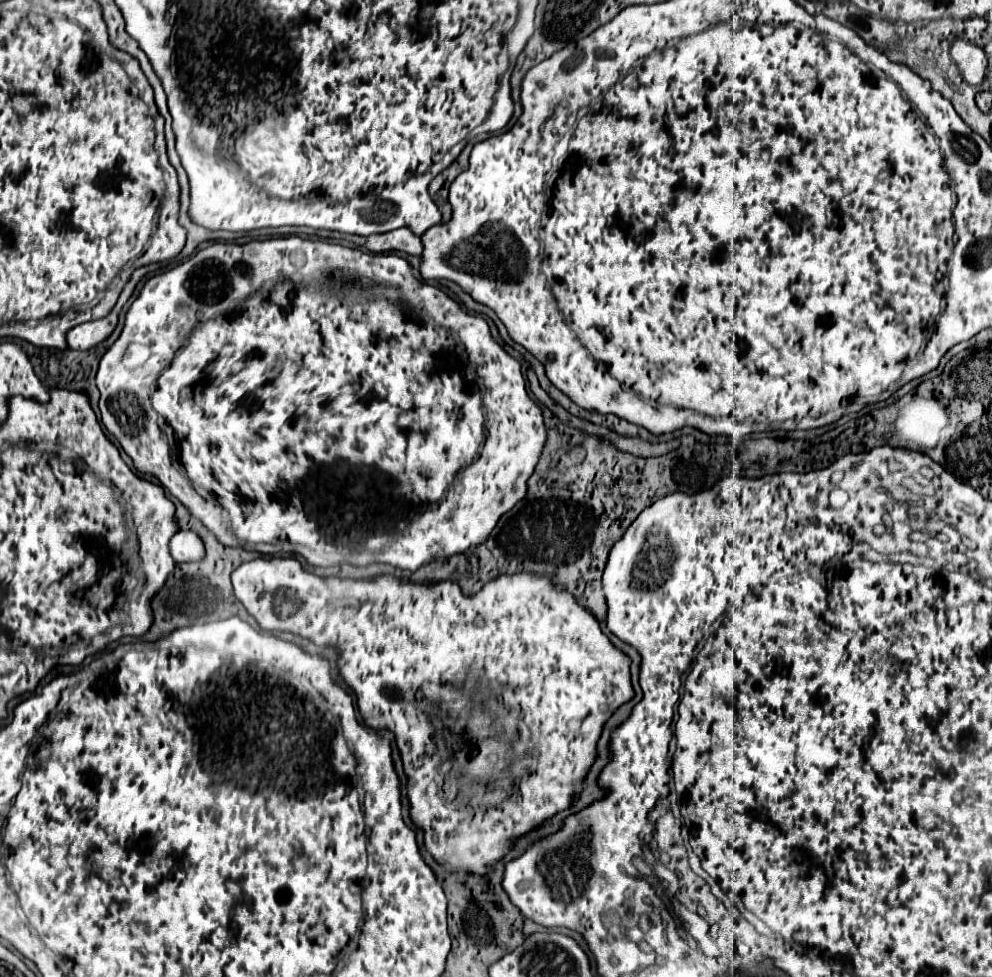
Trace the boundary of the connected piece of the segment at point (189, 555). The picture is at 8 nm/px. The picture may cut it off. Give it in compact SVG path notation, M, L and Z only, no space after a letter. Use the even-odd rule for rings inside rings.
M177 531L177 533L171 537L171 543L169 543L171 557L173 557L177 563L203 559L203 549L205 549L205 547L203 547L203 541L201 541L199 535L193 533L193 531Z

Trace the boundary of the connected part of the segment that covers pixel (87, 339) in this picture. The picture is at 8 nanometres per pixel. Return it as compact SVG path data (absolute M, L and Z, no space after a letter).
M121 295L121 299L117 301L117 305L113 307L113 311L103 317L103 319L97 319L97 321L87 321L87 323L81 323L77 327L73 327L69 333L67 333L67 345L71 349L91 349L95 347L97 343L101 343L103 339L107 339L115 325L117 325L117 317L119 317L119 311L121 307L125 305L125 301L129 299L129 295Z

